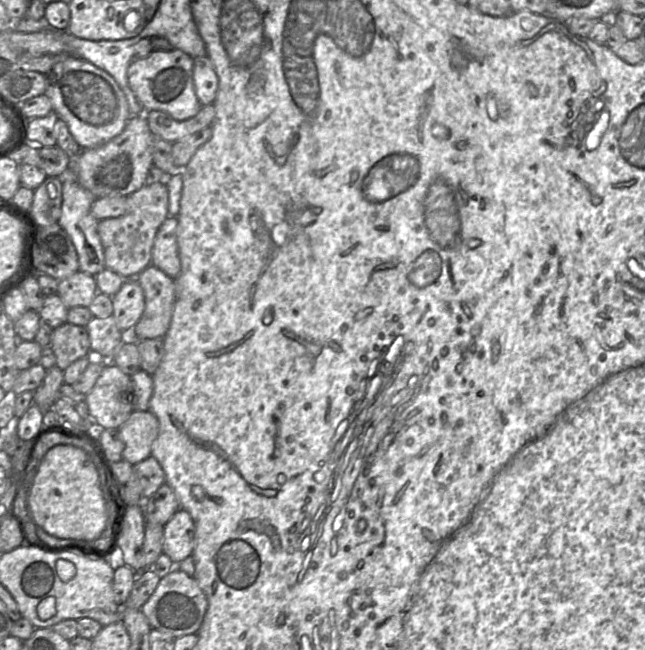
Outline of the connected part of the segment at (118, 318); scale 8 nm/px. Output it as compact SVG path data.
M125 279L120 289L112 297L113 313L117 327L130 334L144 311L144 294L135 279Z

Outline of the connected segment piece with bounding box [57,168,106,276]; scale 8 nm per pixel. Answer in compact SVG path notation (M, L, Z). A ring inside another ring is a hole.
M70 168L62 178L63 201L58 224L69 234L78 254L79 270L95 276L105 267L103 247L98 235L98 220L91 213L91 205L97 199L90 191L82 187Z

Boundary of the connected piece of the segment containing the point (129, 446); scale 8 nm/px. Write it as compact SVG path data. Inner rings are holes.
M133 410L118 429L124 443L124 460L134 465L151 456L151 447L158 435L159 422L150 410Z

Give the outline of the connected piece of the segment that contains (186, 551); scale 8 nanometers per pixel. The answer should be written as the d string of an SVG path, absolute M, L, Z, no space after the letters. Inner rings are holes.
M179 508L164 526L163 552L174 564L192 556L195 547L196 527L193 518Z

